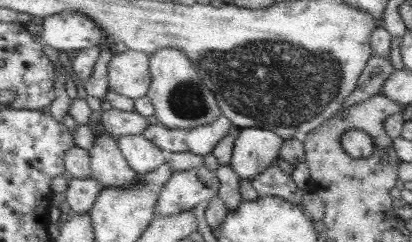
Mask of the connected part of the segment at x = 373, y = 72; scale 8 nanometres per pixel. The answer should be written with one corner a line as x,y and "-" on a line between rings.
372,55
364,68
364,72
358,78
357,86
349,97
344,99
342,109
378,94
384,80
394,71
389,63
388,55
387,57

